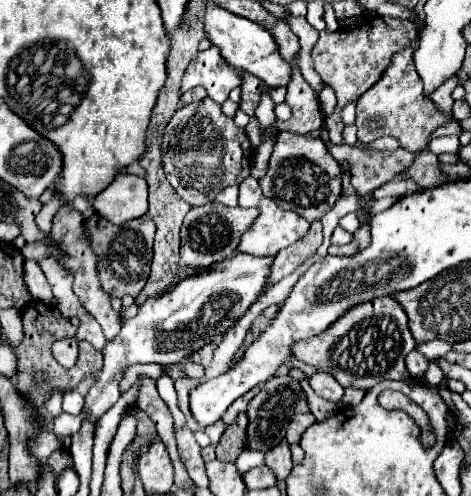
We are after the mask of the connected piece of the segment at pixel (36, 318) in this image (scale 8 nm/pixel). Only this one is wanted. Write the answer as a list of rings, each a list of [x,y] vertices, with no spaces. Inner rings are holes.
[[[33,300],[23,312],[23,322],[25,322],[25,340],[21,342],[21,346],[13,348],[17,356],[21,356],[21,372],[11,380],[17,384],[17,388],[21,388],[21,392],[25,392],[25,396],[29,396],[29,400],[33,400],[33,404],[37,404],[37,410],[45,404],[45,396],[49,396],[53,388],[65,388],[65,392],[69,392],[83,380],[85,374],[93,374],[103,368],[103,356],[87,340],[79,342],[79,360],[73,368],[67,370],[59,366],[59,362],[51,354],[51,346],[57,340],[75,336],[77,328],[71,324],[71,320],[63,318],[57,308]]]

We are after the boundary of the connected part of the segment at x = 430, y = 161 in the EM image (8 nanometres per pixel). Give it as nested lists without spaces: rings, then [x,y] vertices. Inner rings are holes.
[[[423,152],[407,170],[409,180],[417,182],[417,186],[421,188],[433,188],[437,184],[443,182],[443,172],[437,168],[439,158],[431,152]]]

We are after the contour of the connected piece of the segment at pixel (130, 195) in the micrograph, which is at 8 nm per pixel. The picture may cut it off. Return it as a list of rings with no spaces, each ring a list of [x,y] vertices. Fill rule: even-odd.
[[[119,174],[99,196],[93,206],[101,218],[123,224],[147,214],[147,182],[141,176]]]

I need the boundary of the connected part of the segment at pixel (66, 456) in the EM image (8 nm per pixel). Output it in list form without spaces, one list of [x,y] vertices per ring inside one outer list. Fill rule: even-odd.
[[[59,448],[59,450],[55,450],[53,452],[53,462],[49,460],[49,466],[53,466],[53,476],[55,476],[55,480],[61,476],[59,472],[63,470],[63,468],[67,468],[67,466],[73,466],[73,458],[71,458],[71,452],[69,452],[69,448],[65,450],[65,448]]]

